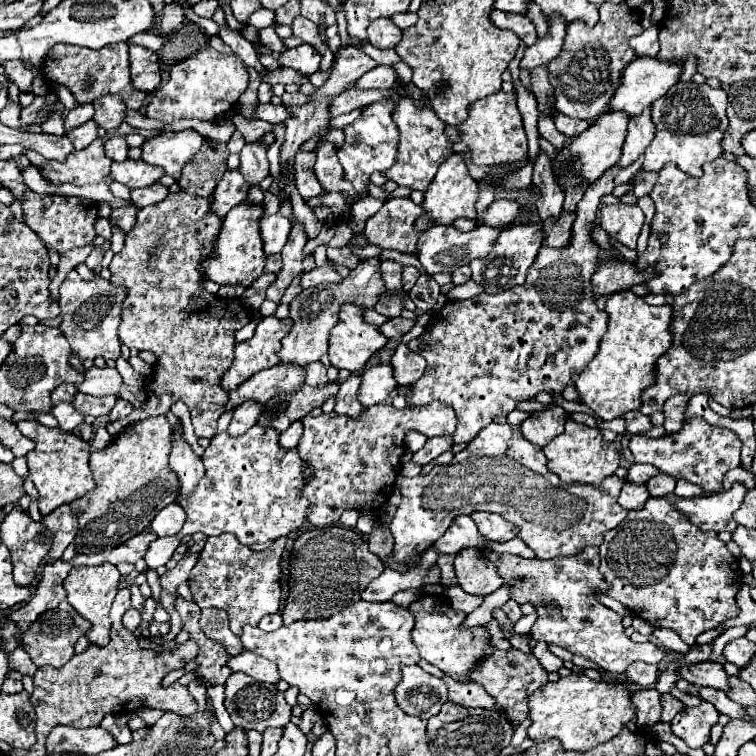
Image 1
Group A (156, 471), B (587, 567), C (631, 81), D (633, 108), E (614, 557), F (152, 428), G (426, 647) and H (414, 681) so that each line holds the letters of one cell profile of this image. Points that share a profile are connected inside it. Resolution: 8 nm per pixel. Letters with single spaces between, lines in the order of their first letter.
A F
B
C D
E
G
H

